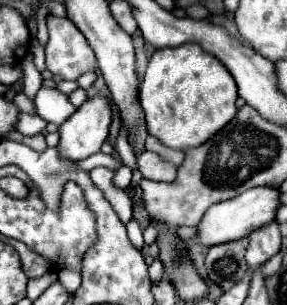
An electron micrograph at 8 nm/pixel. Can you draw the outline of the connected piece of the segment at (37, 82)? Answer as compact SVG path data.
M29 54L23 62L21 62L21 68L23 68L23 74L25 74L25 82L23 82L23 92L25 94L29 94L31 98L37 94L37 90L41 88L41 74L39 74L39 70L35 68L35 64L33 64L33 56Z

